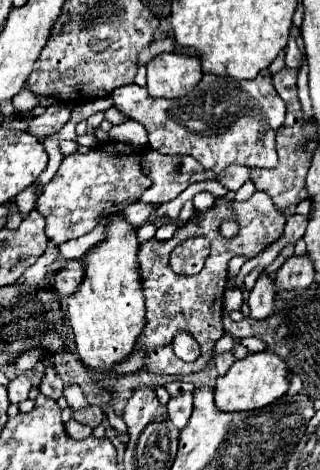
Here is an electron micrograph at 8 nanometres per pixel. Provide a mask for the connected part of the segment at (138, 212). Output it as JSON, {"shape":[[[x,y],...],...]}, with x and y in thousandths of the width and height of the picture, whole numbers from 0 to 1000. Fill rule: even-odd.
{"shape":[[[431,428],[394,438],[381,453],[406,477],[438,479],[450,474],[488,445],[491,440],[475,440],[469,434]]]}

